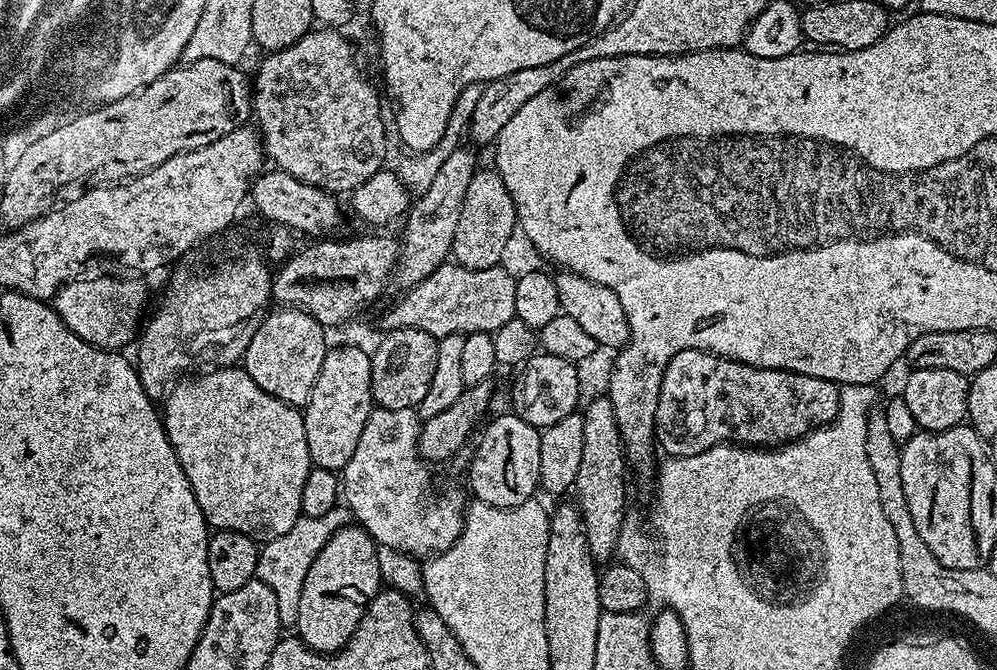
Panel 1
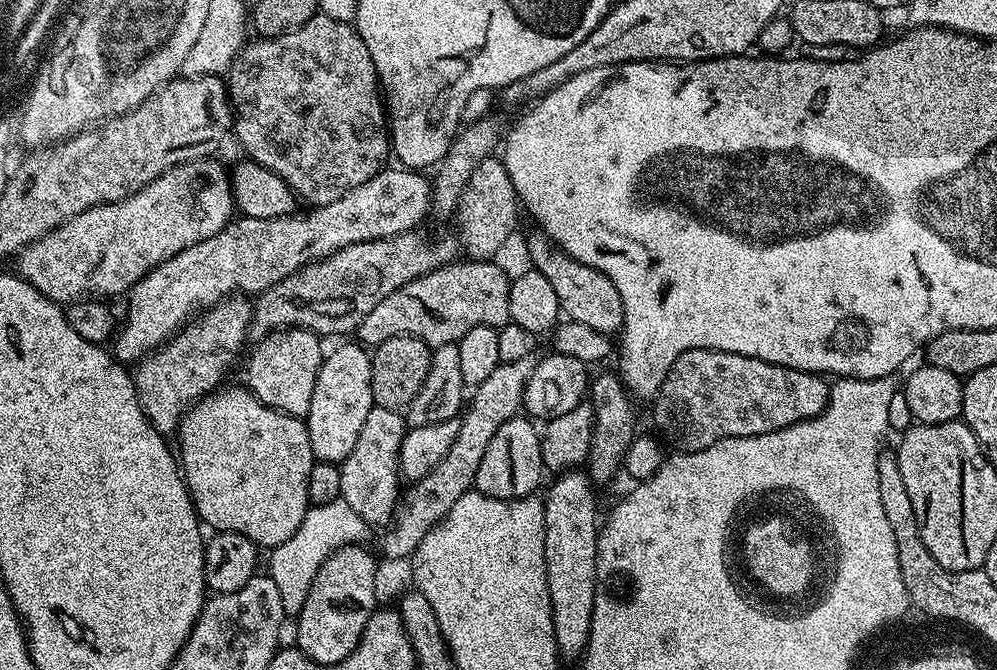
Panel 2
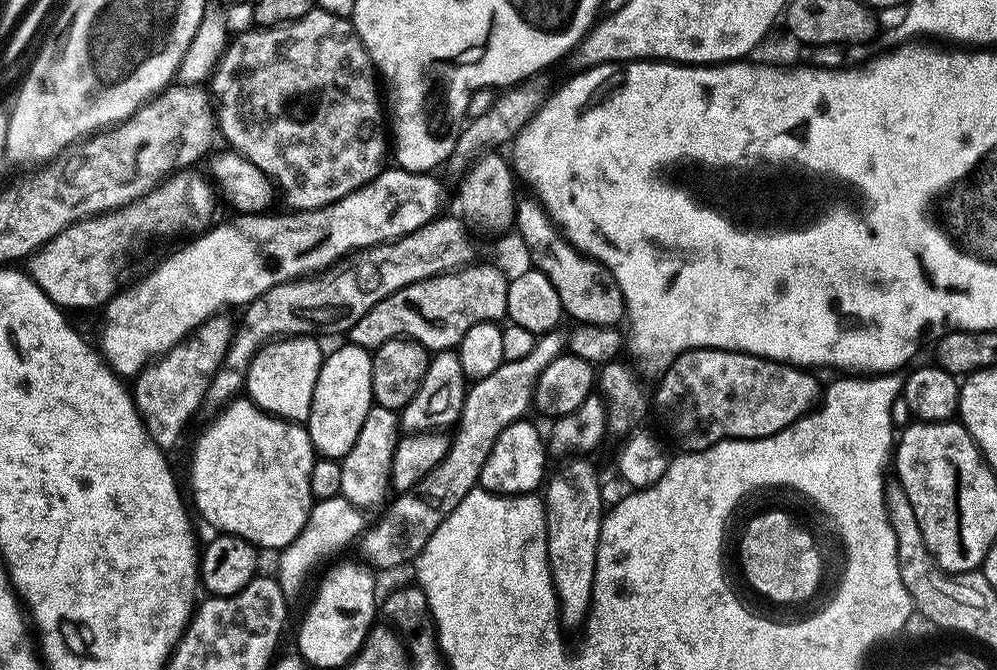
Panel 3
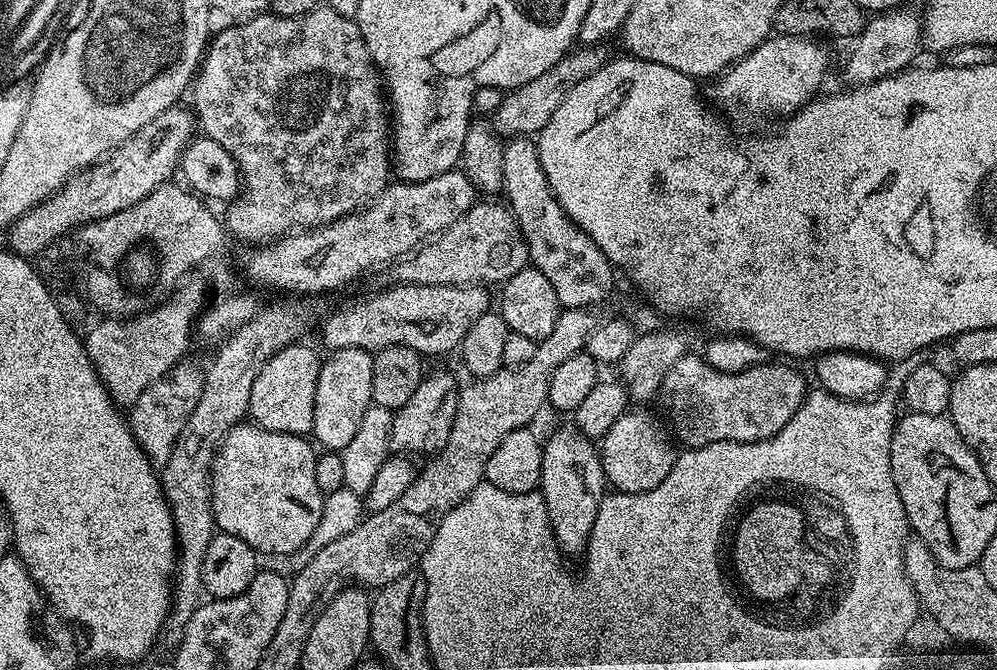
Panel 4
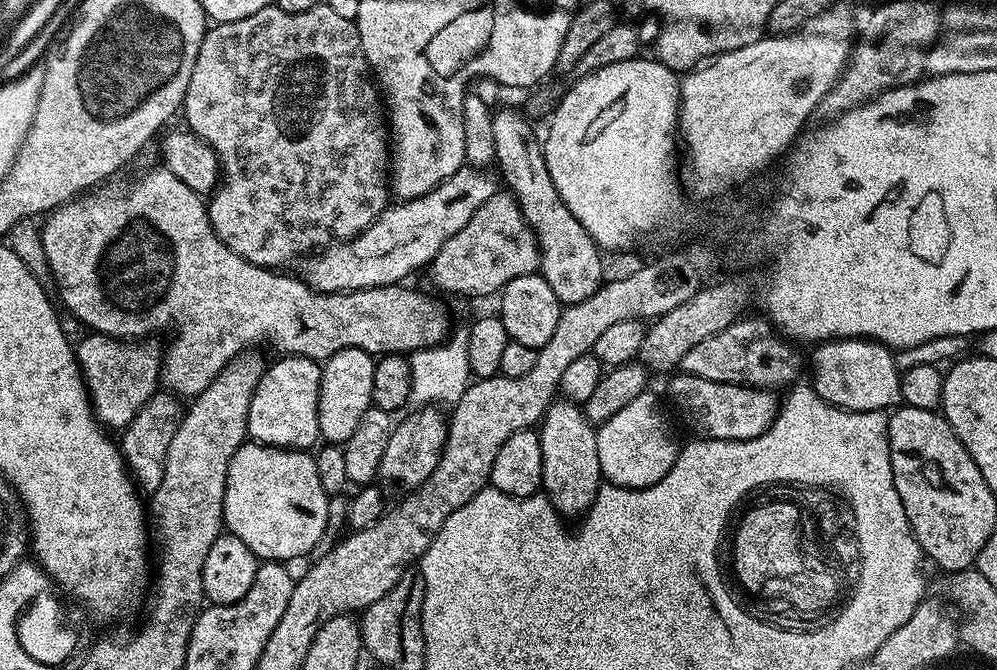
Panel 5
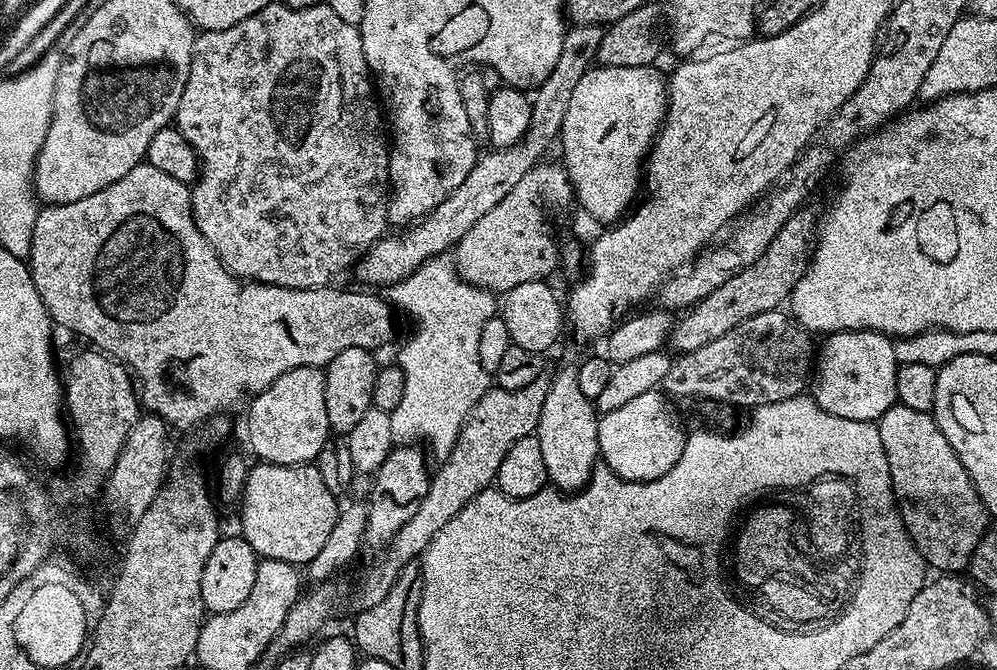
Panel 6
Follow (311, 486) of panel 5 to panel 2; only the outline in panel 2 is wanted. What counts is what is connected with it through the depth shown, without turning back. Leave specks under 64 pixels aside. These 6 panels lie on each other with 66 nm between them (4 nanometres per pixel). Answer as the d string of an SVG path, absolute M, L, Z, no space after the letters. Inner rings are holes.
M221 387L219 391L213 390L207 396L201 396L185 412L184 417L180 419L180 427L178 429L180 452L178 448L178 460L182 465L184 482L188 486L188 494L192 497L192 505L196 507L197 516L207 527L209 524L212 530L216 532L237 532L253 540L261 549L271 550L277 548L282 542L286 542L286 538L290 538L290 534L294 534L294 530L298 530L302 518L310 507L308 502L308 479L310 478L314 457L310 446L310 438L308 437L308 425L299 416L287 416L285 412L279 412L270 406L266 406L254 393L248 391L247 387L223 388Z

